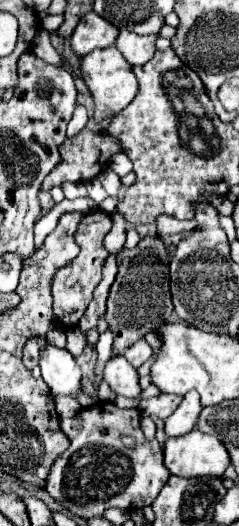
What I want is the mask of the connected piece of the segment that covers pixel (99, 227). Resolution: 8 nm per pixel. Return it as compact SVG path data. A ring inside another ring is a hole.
M94 210L94 212L86 214L84 220L78 224L78 230L74 234L74 240L80 246L80 254L56 272L56 278L52 284L54 314L56 314L56 320L68 328L78 326L78 320L82 318L88 302L92 300L94 288L102 280L102 266L104 266L104 260L108 258L108 250L104 248L102 242L104 242L104 236L108 234L110 226L112 226L110 214L106 214L104 210Z

